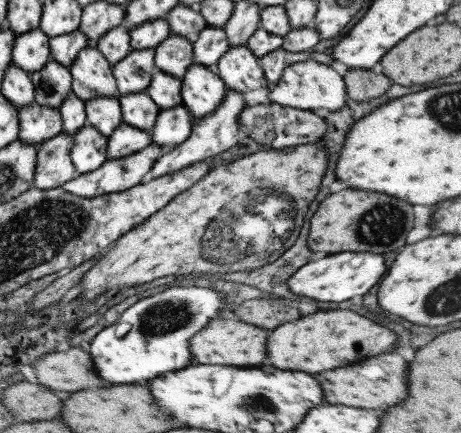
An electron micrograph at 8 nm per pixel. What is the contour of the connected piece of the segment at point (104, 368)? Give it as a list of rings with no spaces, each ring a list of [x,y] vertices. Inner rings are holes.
[[[170,286],[165,290],[147,296],[134,302],[132,306],[125,308],[118,320],[97,332],[89,342],[88,354],[92,360],[92,366],[96,370],[96,374],[102,380],[101,386],[109,385],[128,385],[138,383],[138,380],[150,380],[162,372],[168,370],[180,370],[184,366],[190,364],[190,356],[188,356],[188,338],[198,332],[210,318],[214,318],[216,314],[219,316],[218,310],[229,308],[232,310],[235,304],[226,302],[226,295],[222,296],[219,292],[203,286]]]

